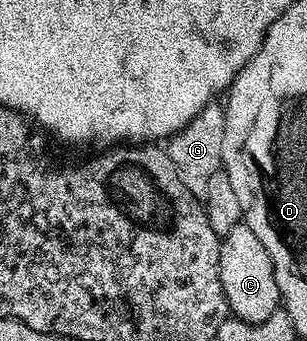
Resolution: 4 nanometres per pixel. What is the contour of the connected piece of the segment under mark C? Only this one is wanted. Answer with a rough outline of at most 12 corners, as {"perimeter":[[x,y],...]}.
{"perimeter":[[247,224],[220,243],[218,272],[231,317],[281,309],[274,268]]}

